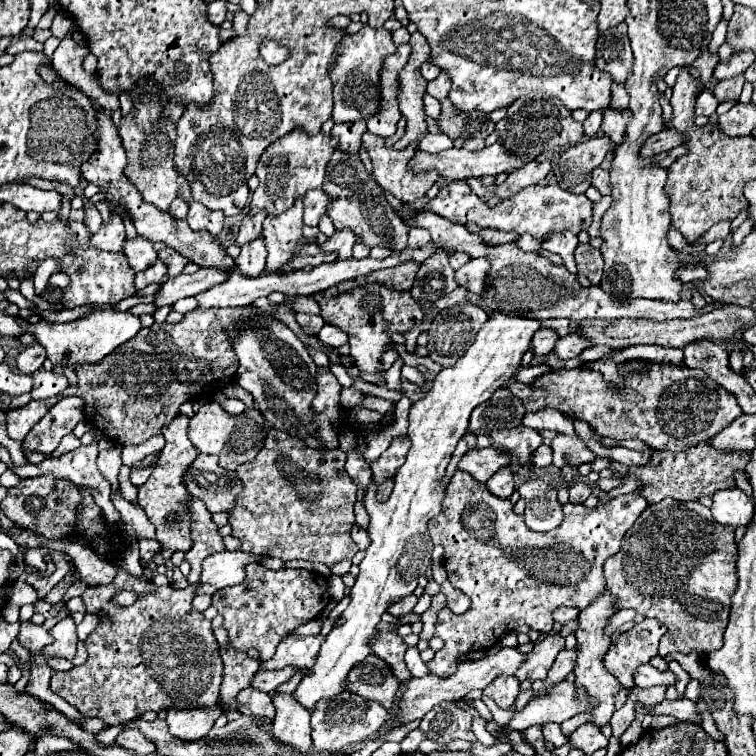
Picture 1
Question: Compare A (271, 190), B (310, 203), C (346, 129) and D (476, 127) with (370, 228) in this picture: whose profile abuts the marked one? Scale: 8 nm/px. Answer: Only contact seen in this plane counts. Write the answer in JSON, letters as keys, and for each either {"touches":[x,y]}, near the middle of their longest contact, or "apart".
{"A":{"touches":[327,165]},"B":{"touches":[327,198]},"C":{"touches":[345,151]},"D":"apart"}

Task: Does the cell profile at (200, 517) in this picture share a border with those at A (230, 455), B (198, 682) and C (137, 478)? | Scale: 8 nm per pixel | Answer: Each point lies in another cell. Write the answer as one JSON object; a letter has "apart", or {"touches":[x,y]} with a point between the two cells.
{"A":"apart","B":{"touches":[201,563]},"C":"apart"}

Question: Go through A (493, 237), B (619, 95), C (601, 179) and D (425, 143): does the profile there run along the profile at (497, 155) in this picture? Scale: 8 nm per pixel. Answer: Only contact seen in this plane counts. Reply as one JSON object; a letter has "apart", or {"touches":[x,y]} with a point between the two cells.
{"A":"apart","B":"apart","C":"apart","D":{"touches":[434,153]}}

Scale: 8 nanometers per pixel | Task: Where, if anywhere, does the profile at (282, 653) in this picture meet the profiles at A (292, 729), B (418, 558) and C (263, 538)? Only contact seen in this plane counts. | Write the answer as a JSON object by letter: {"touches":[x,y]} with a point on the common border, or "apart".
{"A":"apart","B":{"touches":[317,655]},"C":"apart"}

